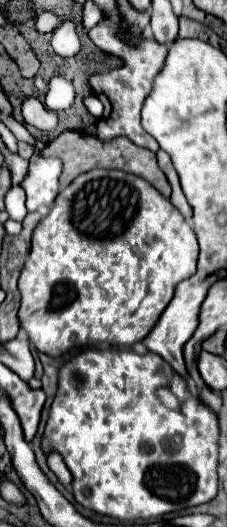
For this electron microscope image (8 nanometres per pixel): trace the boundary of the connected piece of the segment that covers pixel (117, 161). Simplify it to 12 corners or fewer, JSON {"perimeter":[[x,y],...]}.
{"perimeter":[[64,131],[40,151],[62,159],[62,187],[96,167],[146,179],[164,197],[170,183],[156,153],[126,137],[108,143]]}

